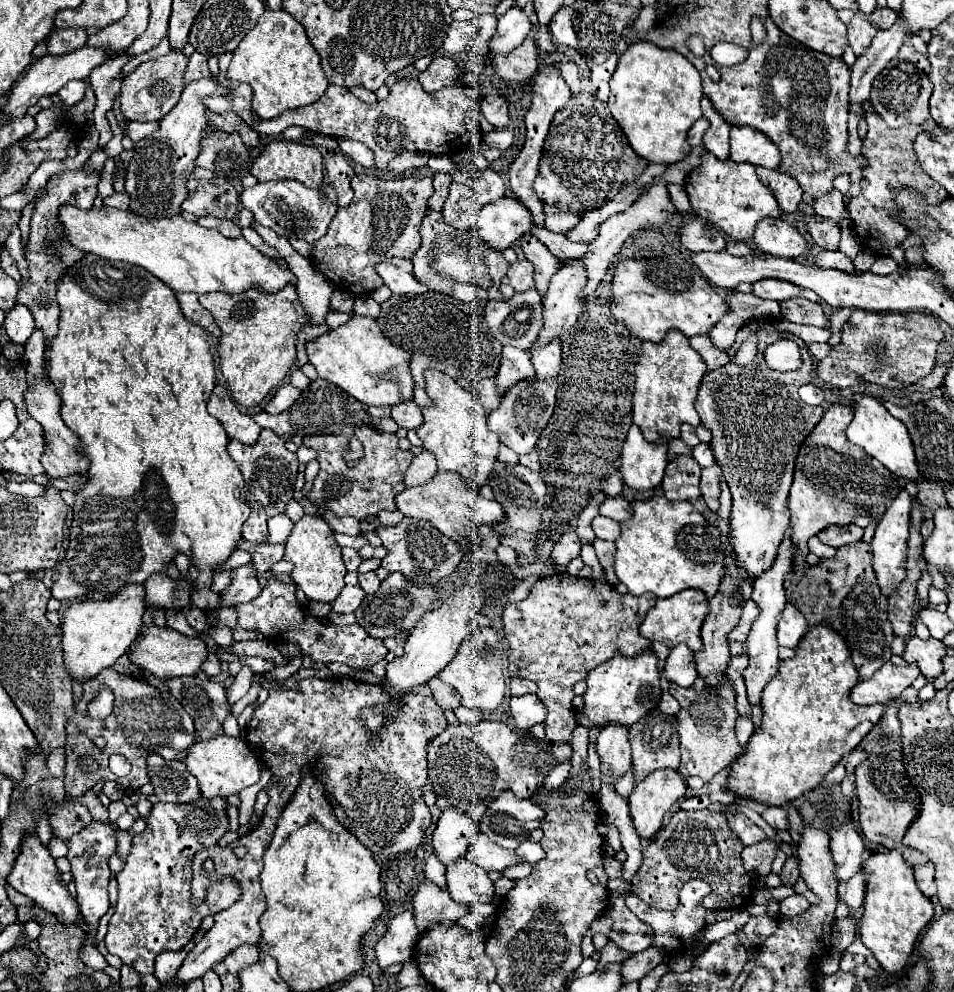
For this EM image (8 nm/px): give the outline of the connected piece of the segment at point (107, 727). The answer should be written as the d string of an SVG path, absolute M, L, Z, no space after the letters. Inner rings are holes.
M104 668L90 684L84 688L84 698L98 696L98 692L108 686L114 692L114 710L106 720L90 720L86 714L78 716L78 712L66 722L66 794L68 796L82 796L88 788L92 788L98 780L114 780L118 782L124 792L136 792L144 784L150 782L146 760L150 754L160 754L164 760L184 760L188 748L196 742L196 730L192 718L186 714L182 704L174 700L174 696L166 690L158 690L146 682L140 682L130 676L122 676L112 668ZM104 740L106 746L96 746L94 742ZM112 754L122 754L132 764L132 772L126 778L118 778L110 774L108 758ZM80 756L94 756L100 764L98 772L86 774L80 770L78 758Z

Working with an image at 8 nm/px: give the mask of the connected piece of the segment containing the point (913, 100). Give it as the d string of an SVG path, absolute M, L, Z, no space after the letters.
M908 42L900 48L898 56L890 60L890 64L880 72L878 80L874 80L870 104L874 106L876 114L884 118L890 128L902 128L906 124L926 124L928 114L928 100L932 94L932 82L928 78L930 62L926 56L918 54L914 46Z

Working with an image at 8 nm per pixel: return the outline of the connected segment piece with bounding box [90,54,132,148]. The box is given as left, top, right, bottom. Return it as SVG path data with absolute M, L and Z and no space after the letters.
M118 54L118 56L112 56L110 60L106 60L102 66L96 66L90 74L90 82L92 82L92 88L96 92L96 108L94 108L94 126L98 128L100 132L100 148L104 148L110 138L112 138L112 130L108 126L108 120L106 120L106 112L114 106L114 98L118 96L120 92L120 84L118 80L122 78L122 66L132 58L132 54L124 56L124 54Z

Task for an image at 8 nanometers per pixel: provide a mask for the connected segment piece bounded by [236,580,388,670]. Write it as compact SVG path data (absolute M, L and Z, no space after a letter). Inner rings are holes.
M270 580L268 586L260 592L260 596L248 604L238 604L238 624L244 630L256 630L266 634L270 640L284 640L298 644L302 654L310 656L314 662L344 662L352 668L366 668L370 670L376 662L384 660L388 650L382 640L370 640L366 630L358 624L350 626L334 626L332 622L324 624L316 616L312 618L310 612L298 606L296 602L297 587L294 584ZM284 604L284 606L282 606Z

